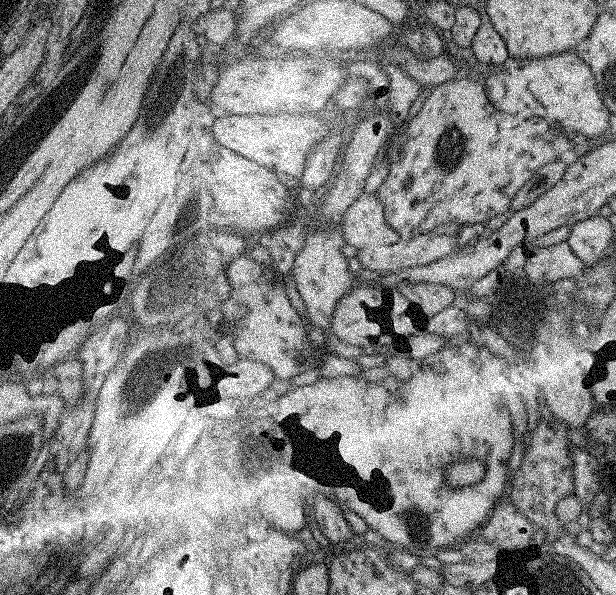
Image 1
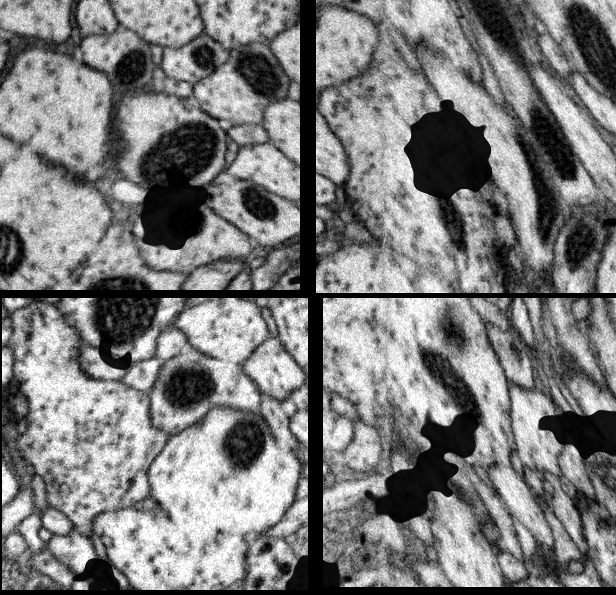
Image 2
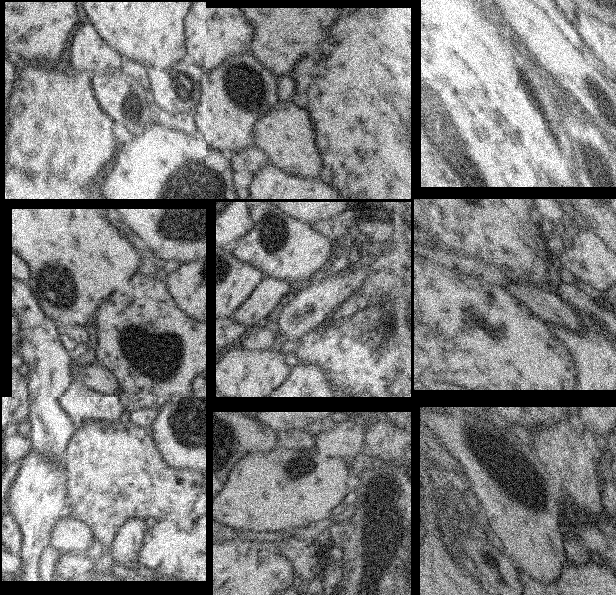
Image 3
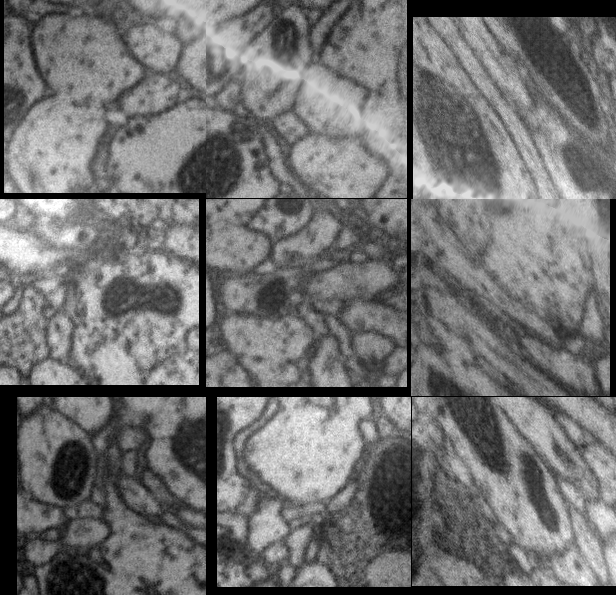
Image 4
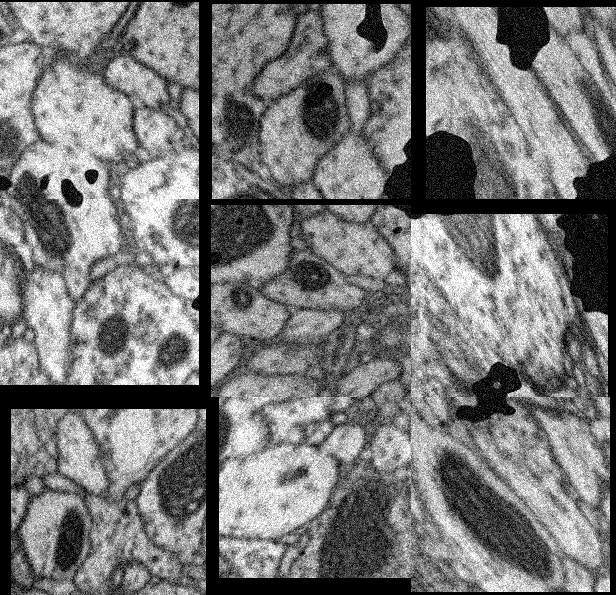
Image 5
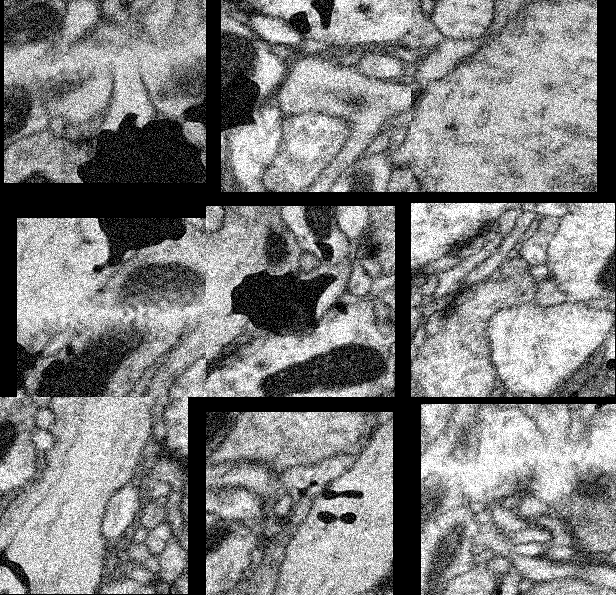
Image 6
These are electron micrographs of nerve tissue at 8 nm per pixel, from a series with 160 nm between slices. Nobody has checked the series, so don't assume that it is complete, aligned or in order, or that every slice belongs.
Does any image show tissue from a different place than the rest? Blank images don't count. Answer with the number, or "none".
6

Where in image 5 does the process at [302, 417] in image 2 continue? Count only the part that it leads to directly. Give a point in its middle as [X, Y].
[345, 440]

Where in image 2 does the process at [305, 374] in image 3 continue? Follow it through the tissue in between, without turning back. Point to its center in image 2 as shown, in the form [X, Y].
[272, 368]

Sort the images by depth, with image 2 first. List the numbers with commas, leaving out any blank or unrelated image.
2, 3, 5, 4, 1

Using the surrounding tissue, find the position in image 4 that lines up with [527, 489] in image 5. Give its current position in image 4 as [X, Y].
[534, 440]

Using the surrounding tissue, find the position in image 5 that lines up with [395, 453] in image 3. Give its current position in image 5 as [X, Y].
[396, 485]

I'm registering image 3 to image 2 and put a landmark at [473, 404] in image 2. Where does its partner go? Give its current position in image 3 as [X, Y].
[517, 365]

